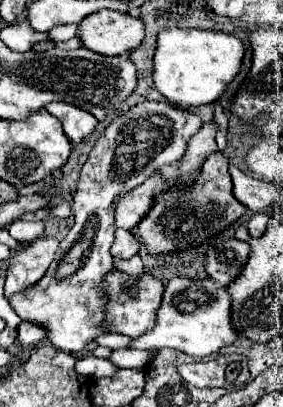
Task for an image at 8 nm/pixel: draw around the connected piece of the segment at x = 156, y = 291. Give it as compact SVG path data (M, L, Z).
M113 271L113 273L105 275L103 289L107 295L107 303L105 303L107 331L135 339L135 337L147 333L149 329L153 329L155 313L161 305L161 295L163 295L163 283L157 277L143 273L143 277L137 279L125 271Z

